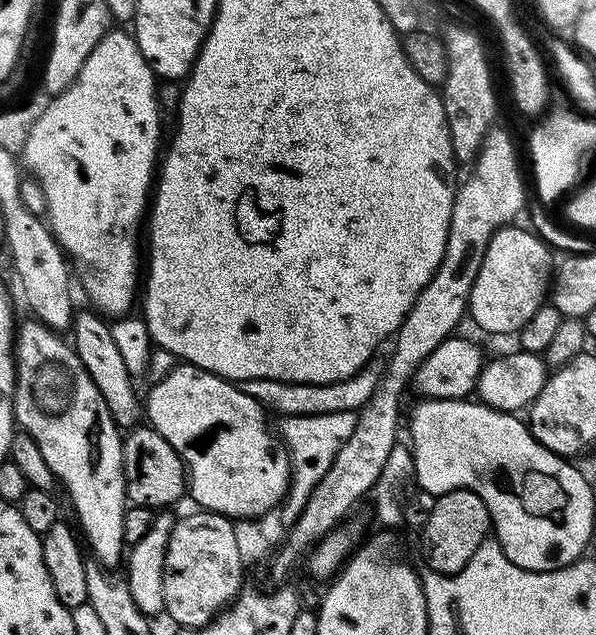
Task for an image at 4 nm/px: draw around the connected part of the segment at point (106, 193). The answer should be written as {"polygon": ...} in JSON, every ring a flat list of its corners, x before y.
{"polygon":[[109,31,94,51,90,51,72,86,55,94,46,111,30,126,22,152,23,168,28,168,42,191,46,191,46,224,70,258,75,280,78,285,80,280,85,295,92,300,91,308,109,318,122,316,138,301,138,286,142,281,142,226,150,209,154,174,162,149,162,110,156,99,157,84,158,78,148,66,135,36,131,32]]}

